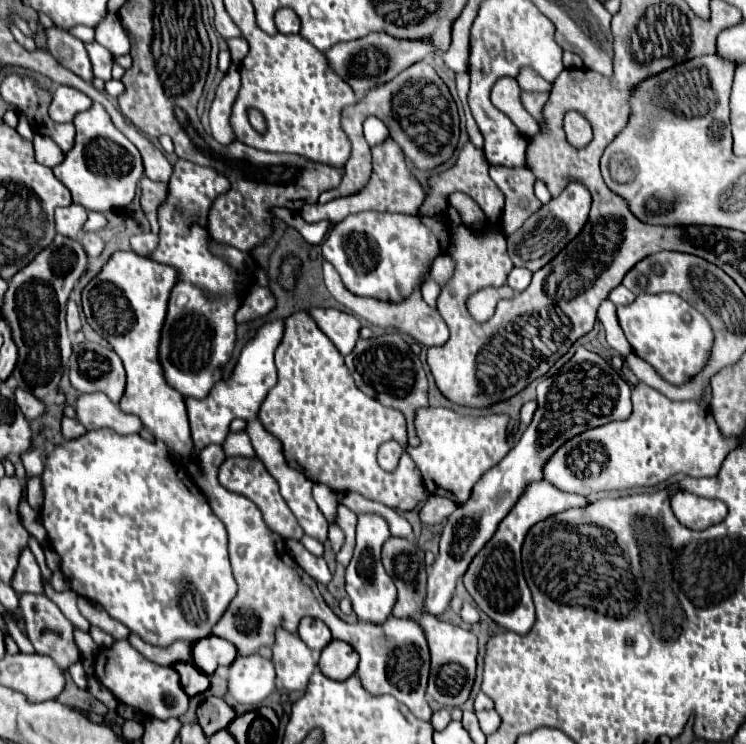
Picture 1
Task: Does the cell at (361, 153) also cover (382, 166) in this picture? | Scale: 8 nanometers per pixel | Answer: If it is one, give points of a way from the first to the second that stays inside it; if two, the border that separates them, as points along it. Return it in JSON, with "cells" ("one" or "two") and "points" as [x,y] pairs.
{"cells":"two","points":[[318,203],[326,204],[332,199],[348,196],[363,189],[363,186],[369,182],[369,178],[371,178],[373,173],[371,147]]}

